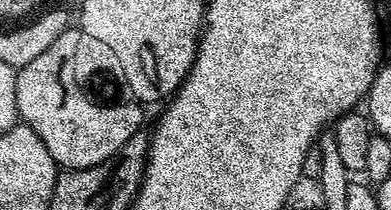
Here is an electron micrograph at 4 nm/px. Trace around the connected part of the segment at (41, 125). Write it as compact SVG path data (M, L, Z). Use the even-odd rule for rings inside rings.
M67 27L44 55L17 70L16 107L21 124L38 136L40 143L48 147L48 155L63 170L87 169L119 156L132 135L143 128L143 106L137 100L111 108L97 108L88 103L79 78L76 73L74 77L74 69L69 65L81 41L83 34L77 28Z

